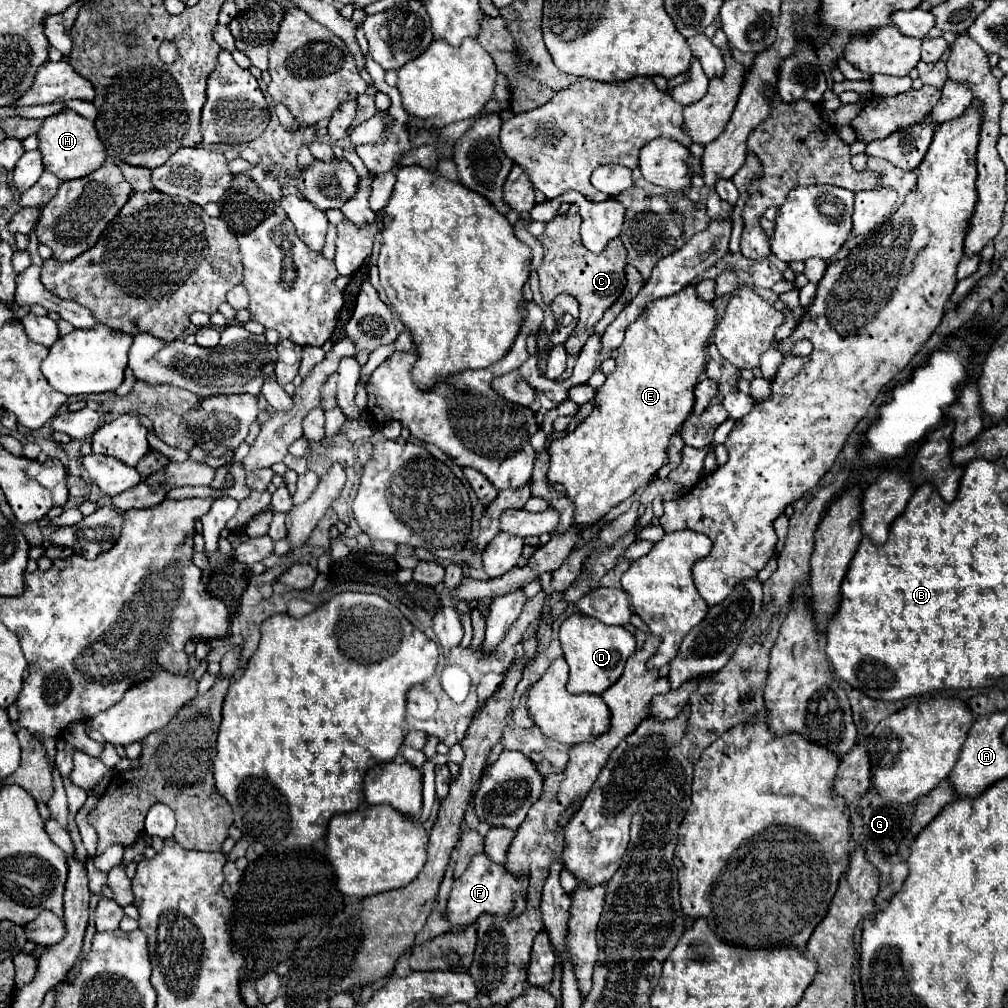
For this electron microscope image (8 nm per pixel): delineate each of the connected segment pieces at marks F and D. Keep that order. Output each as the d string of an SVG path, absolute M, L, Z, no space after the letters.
M484 852L472 856L468 868L460 878L454 880L452 892L446 902L444 918L448 920L450 930L462 930L470 924L476 924L480 914L498 914L498 916L520 916L526 906L528 876L516 878L504 864L492 862Z
M572 614L562 622L560 642L564 658L570 666L570 694L602 694L622 676L628 656L636 650L636 640L626 628L606 626L600 620L584 614Z

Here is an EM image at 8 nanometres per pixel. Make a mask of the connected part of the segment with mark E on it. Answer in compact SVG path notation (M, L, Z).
M686 286L678 294L650 302L640 318L628 326L624 342L618 348L616 370L606 378L602 388L596 390L592 414L582 424L578 424L572 434L560 436L548 446L548 484L560 484L564 488L564 496L572 500L574 524L578 530L596 526L610 512L610 508L634 496L640 486L648 486L658 470L668 464L668 440L674 432L680 430L682 422L692 412L694 386L706 368L706 348L714 328L716 308L710 302L702 302L694 286Z

